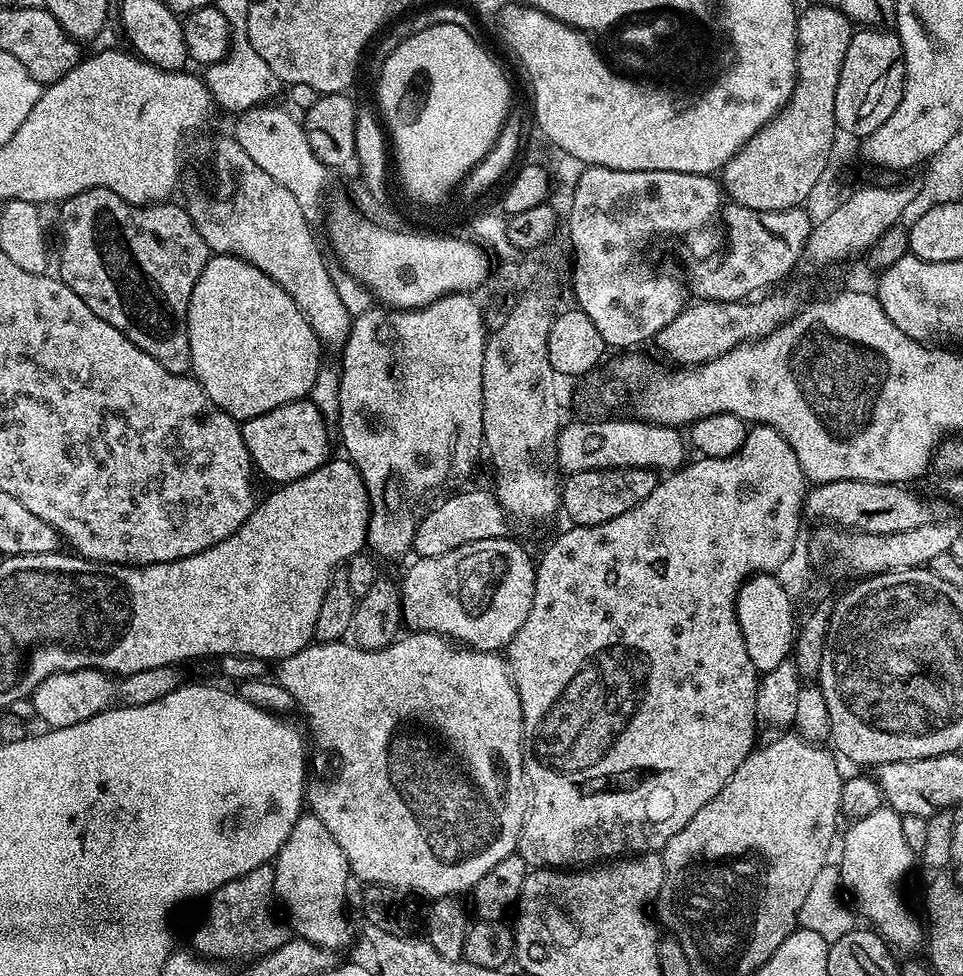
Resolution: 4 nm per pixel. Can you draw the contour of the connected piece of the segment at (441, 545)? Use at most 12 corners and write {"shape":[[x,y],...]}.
{"shape":[[491,491],[456,492],[419,519],[411,551],[450,554],[506,532]]}

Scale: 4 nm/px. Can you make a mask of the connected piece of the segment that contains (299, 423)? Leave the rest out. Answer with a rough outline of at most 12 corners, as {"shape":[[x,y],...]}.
{"shape":[[308,398],[240,424],[276,486],[328,463],[329,425]]}

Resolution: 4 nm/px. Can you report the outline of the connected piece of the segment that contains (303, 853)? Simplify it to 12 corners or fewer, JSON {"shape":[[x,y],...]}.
{"shape":[[301,814],[274,861],[297,937],[341,950],[348,859]]}

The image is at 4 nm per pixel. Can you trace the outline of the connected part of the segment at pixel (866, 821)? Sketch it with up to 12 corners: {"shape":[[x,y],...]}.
{"shape":[[881,806],[847,825],[838,859],[859,915],[893,949],[925,943],[900,887],[914,853]]}

